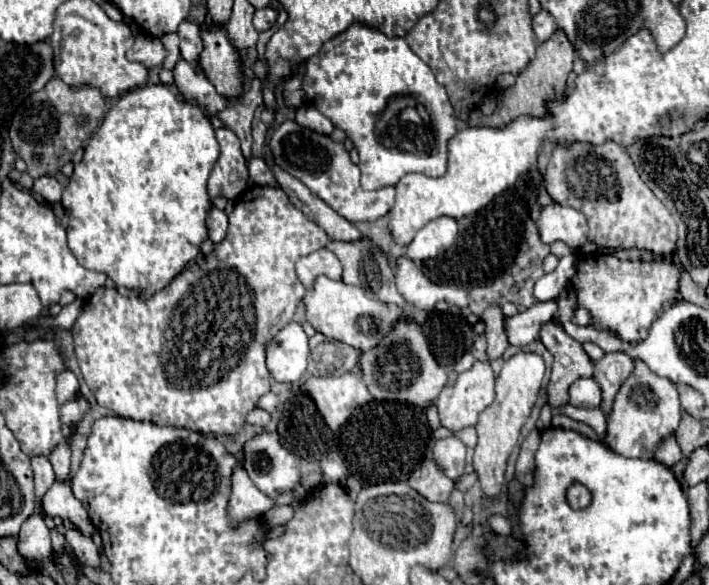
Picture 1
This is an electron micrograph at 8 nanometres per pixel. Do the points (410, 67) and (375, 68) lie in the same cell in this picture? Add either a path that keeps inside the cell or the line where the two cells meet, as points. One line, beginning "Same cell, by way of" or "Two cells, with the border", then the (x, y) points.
Same cell, by way of (410, 62)

